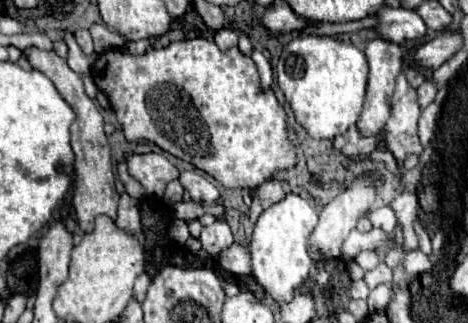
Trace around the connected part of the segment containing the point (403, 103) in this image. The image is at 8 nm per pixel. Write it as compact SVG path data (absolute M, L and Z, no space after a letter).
M400 74L396 80L392 114L384 126L386 146L400 162L404 162L408 154L422 152L418 140L418 118L420 118L420 106L416 102L416 90L410 88L406 76Z

